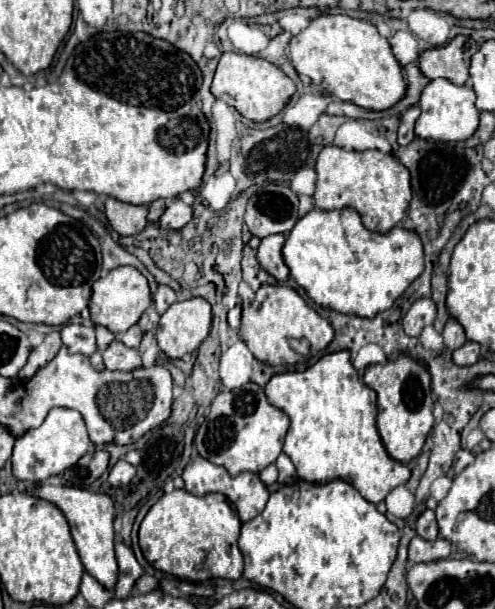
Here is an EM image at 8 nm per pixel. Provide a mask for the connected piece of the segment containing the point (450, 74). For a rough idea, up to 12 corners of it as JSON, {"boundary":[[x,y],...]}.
{"boundary":[[456,36],[446,46],[422,52],[426,78],[446,78],[456,86],[468,80],[478,44]]}

